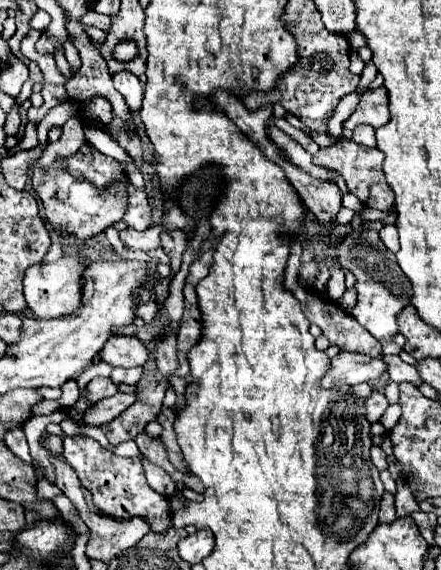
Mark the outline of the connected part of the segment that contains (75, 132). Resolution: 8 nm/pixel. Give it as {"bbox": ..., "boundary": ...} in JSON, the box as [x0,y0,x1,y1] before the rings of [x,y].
{"bbox":[38,116,86,168],"boundary":[[[72,116],[64,126],[62,126],[62,138],[58,142],[52,142],[46,152],[42,154],[42,158],[38,160],[40,168],[46,168],[54,162],[56,156],[68,156],[74,154],[82,144],[86,142],[84,138],[84,124],[82,118]]]}

